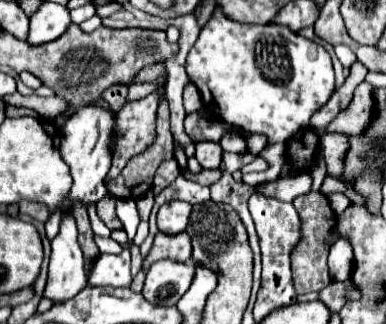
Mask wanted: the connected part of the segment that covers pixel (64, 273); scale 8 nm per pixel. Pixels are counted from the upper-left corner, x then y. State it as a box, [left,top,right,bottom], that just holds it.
[44,210,86,302]

